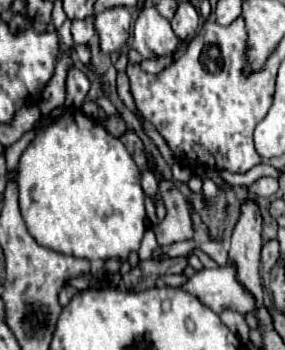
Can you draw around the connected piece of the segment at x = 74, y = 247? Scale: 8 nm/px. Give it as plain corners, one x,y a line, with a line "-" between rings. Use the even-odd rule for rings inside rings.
65,110
53,124
33,138
19,160
17,190
29,234
41,246
87,260
107,260
115,256
127,260
131,250
139,250
147,228
145,194
139,184
139,168
121,140
111,136
99,120
85,116
81,110

